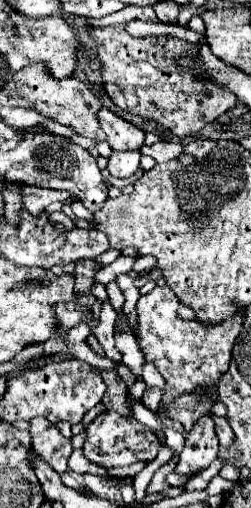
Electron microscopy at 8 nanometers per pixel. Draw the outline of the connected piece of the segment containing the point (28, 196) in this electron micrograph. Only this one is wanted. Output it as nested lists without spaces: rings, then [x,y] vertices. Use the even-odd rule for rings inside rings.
[[[22,186],[22,204],[28,208],[32,214],[40,214],[46,210],[48,204],[52,202],[66,202],[72,194],[66,190],[46,190],[46,188],[36,188],[36,186]]]

